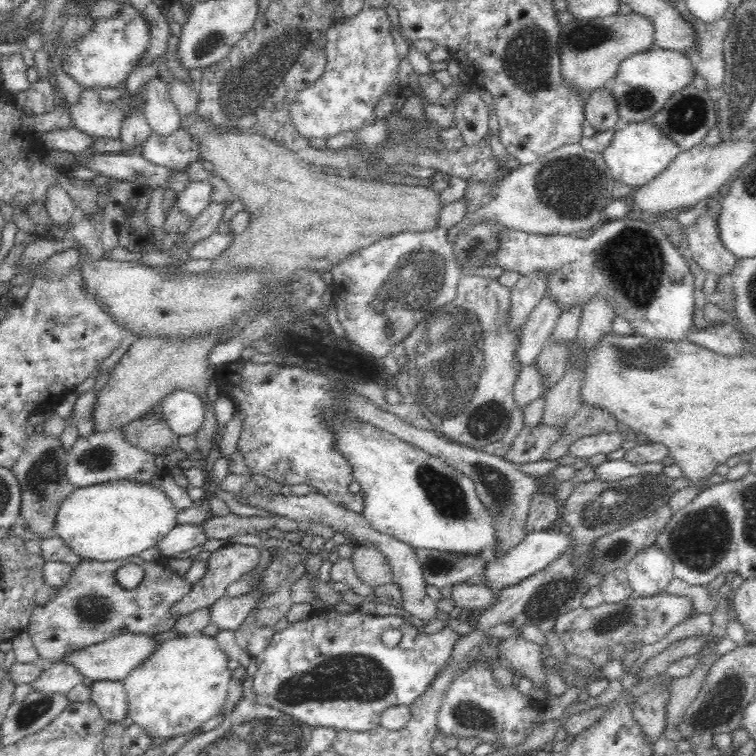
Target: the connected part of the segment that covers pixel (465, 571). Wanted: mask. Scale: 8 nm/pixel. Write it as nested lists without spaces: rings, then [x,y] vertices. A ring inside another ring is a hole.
[[[428,548],[415,551],[424,581],[437,589],[465,581],[474,575],[483,575],[487,565],[481,554],[460,554]]]

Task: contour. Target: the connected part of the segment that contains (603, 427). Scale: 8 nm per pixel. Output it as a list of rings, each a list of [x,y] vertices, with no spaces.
[[[582,406],[578,414],[564,427],[564,436],[544,454],[543,458],[557,461],[560,456],[569,454],[570,444],[578,438],[598,434],[616,434],[620,430],[622,430],[620,423],[613,418],[610,412],[600,408]]]

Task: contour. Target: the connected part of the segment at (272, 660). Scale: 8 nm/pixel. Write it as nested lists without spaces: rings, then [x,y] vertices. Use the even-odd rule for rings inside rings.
[[[334,608],[329,610],[319,609],[315,614],[306,620],[289,623],[289,625],[278,632],[275,632],[270,640],[266,650],[260,656],[253,658],[257,666],[257,670],[253,676],[253,690],[256,693],[258,703],[275,708],[279,712],[290,715],[296,720],[308,725],[309,727],[334,728],[338,731],[362,732],[367,730],[377,730],[379,726],[380,714],[386,708],[391,706],[410,705],[413,700],[430,686],[430,682],[436,678],[436,674],[440,672],[440,668],[446,666],[448,658],[450,658],[454,644],[460,638],[461,634],[448,627],[444,627],[437,632],[429,635],[417,633],[416,627],[410,621],[406,621],[398,615],[377,616],[375,614],[360,614],[359,611],[343,614],[335,611]],[[388,629],[398,629],[402,633],[399,644],[394,648],[386,647],[382,642],[382,634]]]

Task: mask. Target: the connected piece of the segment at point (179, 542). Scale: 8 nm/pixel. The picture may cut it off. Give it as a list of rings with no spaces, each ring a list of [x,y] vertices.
[[[184,523],[172,528],[156,546],[162,558],[176,557],[194,546],[201,546],[206,541],[206,535],[202,535],[200,525]]]

